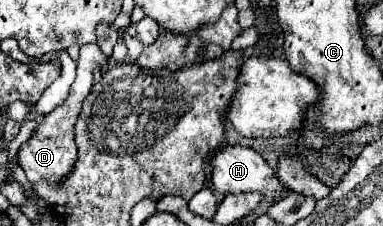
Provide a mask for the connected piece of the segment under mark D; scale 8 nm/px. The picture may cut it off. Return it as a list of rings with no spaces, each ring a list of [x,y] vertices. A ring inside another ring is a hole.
[[[96,44],[82,46],[80,58],[78,58],[78,74],[76,74],[74,84],[70,86],[68,98],[46,116],[46,120],[36,128],[32,138],[28,142],[24,142],[22,148],[18,150],[18,164],[22,166],[22,170],[26,172],[26,178],[32,184],[36,184],[40,180],[46,180],[50,184],[60,184],[64,178],[70,176],[70,170],[74,170],[74,164],[78,160],[78,146],[74,142],[74,124],[78,120],[86,94],[90,94],[90,90],[92,90],[92,84],[94,84],[92,74],[96,68],[100,68],[104,72],[108,68],[108,58],[98,50]]]

